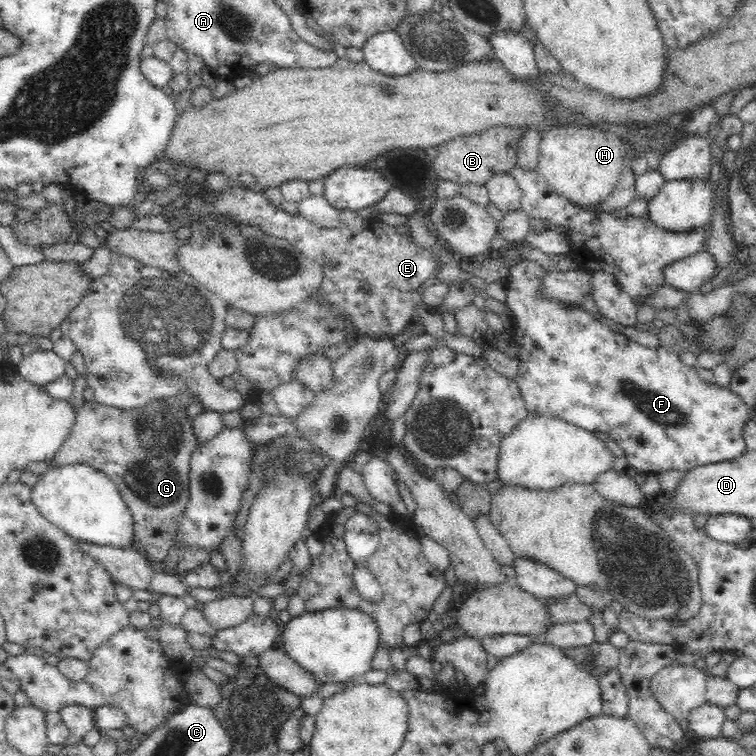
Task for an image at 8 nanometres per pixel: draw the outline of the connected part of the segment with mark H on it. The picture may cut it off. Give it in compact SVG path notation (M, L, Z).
M560 125L543 131L537 171L556 194L582 207L599 208L611 195L626 166L626 152L627 145L617 134L590 126Z

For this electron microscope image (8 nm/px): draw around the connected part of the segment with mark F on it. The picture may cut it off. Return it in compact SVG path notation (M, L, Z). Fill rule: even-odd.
M524 259L515 266L510 267L510 276L508 276L508 295L505 303L512 309L514 313L515 326L512 330L512 345L518 348L519 365L518 374L513 378L520 389L522 398L526 403L526 410L532 416L548 416L550 418L561 418L570 424L574 424L589 430L590 432L606 432L612 440L618 444L623 450L623 455L628 464L637 468L640 476L647 473L653 473L655 476L658 472L664 470L681 470L689 471L695 466L703 464L714 464L716 462L731 461L738 458L746 452L746 440L742 437L744 430L744 422L750 420L750 411L748 405L742 401L742 397L732 392L730 387L720 387L716 383L706 383L698 377L696 367L684 365L676 354L668 352L662 346L659 348L646 348L640 344L629 340L624 334L617 334L608 326L600 323L598 319L581 306L572 307L562 301L556 299L545 298L539 294L542 288L542 276L546 274L546 270L537 262L529 262Z

